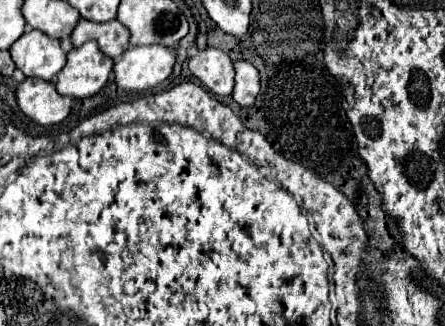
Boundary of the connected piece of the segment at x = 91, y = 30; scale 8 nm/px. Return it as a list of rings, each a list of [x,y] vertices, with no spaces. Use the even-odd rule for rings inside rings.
[[[81,18],[69,38],[73,46],[81,46],[87,40],[95,40],[99,44],[99,50],[105,56],[111,56],[113,60],[117,60],[129,46],[129,32],[117,20],[97,24],[97,22],[89,22]]]

